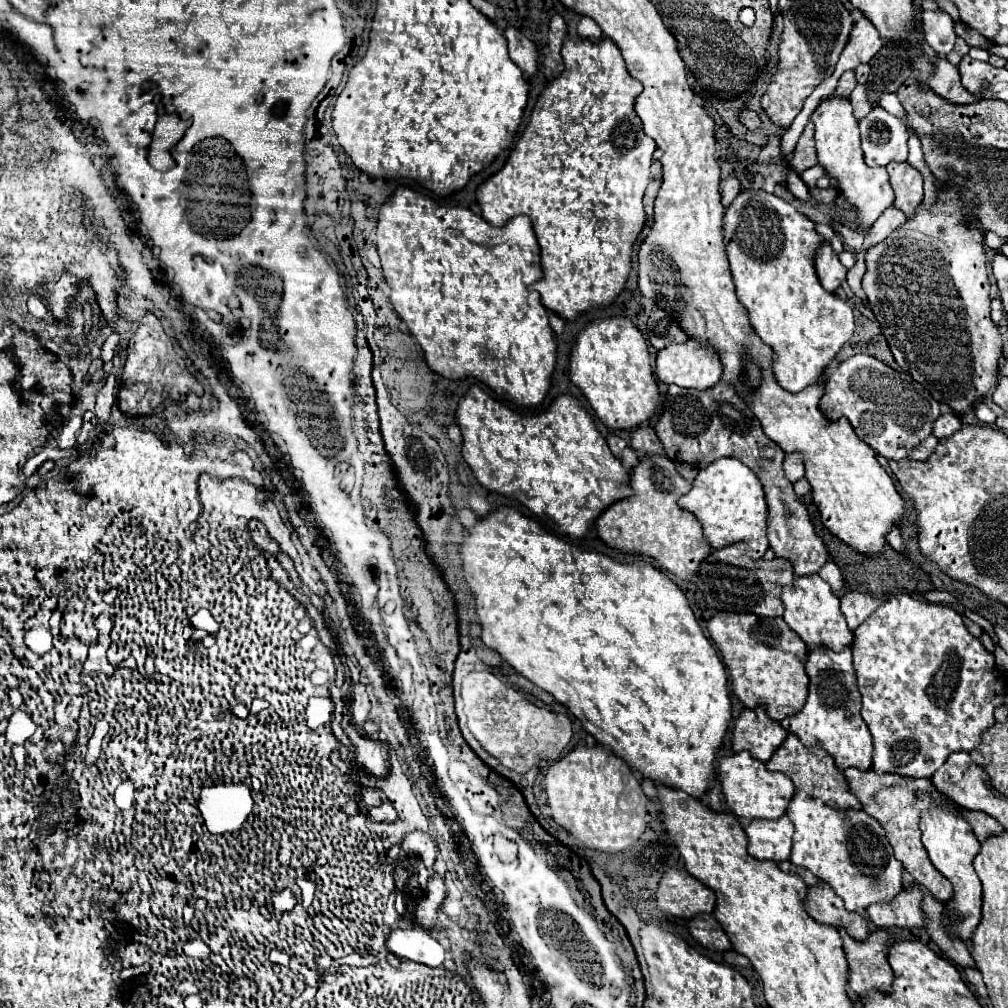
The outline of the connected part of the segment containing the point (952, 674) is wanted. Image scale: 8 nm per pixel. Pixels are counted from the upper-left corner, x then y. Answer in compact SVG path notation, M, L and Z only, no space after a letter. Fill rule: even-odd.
M899 593L887 599L887 603L883 603L881 607L877 607L855 631L855 641L853 641L853 667L855 667L855 675L857 675L857 687L861 693L861 717L865 719L871 735L873 735L873 769L883 775L883 773L893 773L893 775L903 775L903 777L931 777L945 761L951 753L955 751L973 751L979 743L981 743L981 735L983 731L987 731L993 723L993 711L997 705L1003 703L1005 693L1003 693L1003 679L997 673L997 665L995 665L995 657L991 653L985 651L985 647L981 645L979 639L975 639L967 627L963 625L963 619L959 617L959 613L947 605L935 605L935 603L927 603L921 599L915 599L907 593Z

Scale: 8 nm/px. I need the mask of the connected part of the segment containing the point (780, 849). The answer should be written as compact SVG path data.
M783 815L777 821L755 819L745 829L749 839L749 853L759 861L787 861L791 855L791 837L793 837L793 823Z

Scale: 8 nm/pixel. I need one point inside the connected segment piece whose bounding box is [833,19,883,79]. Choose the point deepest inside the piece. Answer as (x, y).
(864, 43)

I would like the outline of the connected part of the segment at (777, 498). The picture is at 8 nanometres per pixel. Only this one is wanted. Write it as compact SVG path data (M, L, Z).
M723 381L707 391L681 389L671 385L667 391L663 415L655 425L655 433L663 443L667 457L673 461L689 463L699 469L721 457L733 457L745 463L759 477L765 489L765 499L769 505L769 547L775 551L775 557L791 561L795 577L813 575L823 567L823 563L829 559L827 549L815 535L805 505L797 499L793 485L783 473L785 453L763 433L759 419L747 407L747 403L743 403L735 387Z

